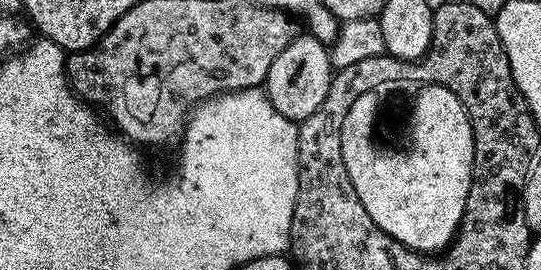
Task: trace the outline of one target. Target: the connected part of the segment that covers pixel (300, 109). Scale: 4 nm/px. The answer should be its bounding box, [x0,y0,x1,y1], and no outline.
[264,33,331,121]

